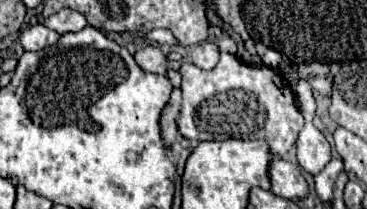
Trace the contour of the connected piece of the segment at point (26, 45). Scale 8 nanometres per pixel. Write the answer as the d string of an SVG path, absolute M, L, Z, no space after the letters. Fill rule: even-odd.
M33 25L31 29L23 31L19 39L25 51L39 51L39 49L55 45L59 39L59 33L47 29L45 25Z

